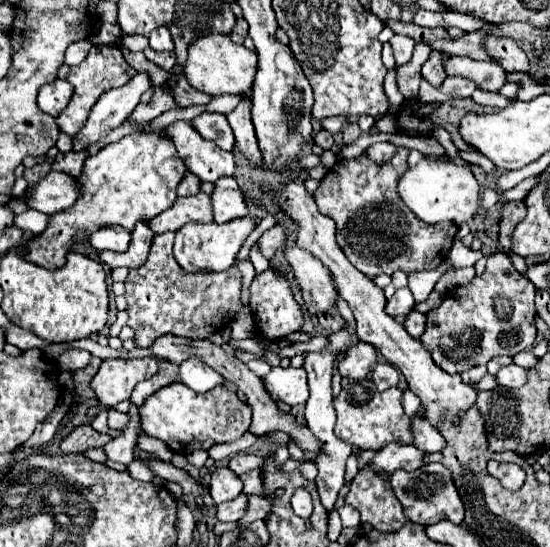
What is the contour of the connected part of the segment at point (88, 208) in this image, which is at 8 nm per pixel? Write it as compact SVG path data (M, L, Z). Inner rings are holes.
M137 131L117 143L105 145L97 155L85 161L85 169L79 177L83 195L67 211L51 217L45 233L37 235L27 245L27 261L57 269L65 263L65 255L73 245L75 235L89 235L93 229L105 225L121 225L129 231L135 229L139 219L153 219L173 205L177 199L177 185L185 177L185 161L177 157L175 145L161 131Z

